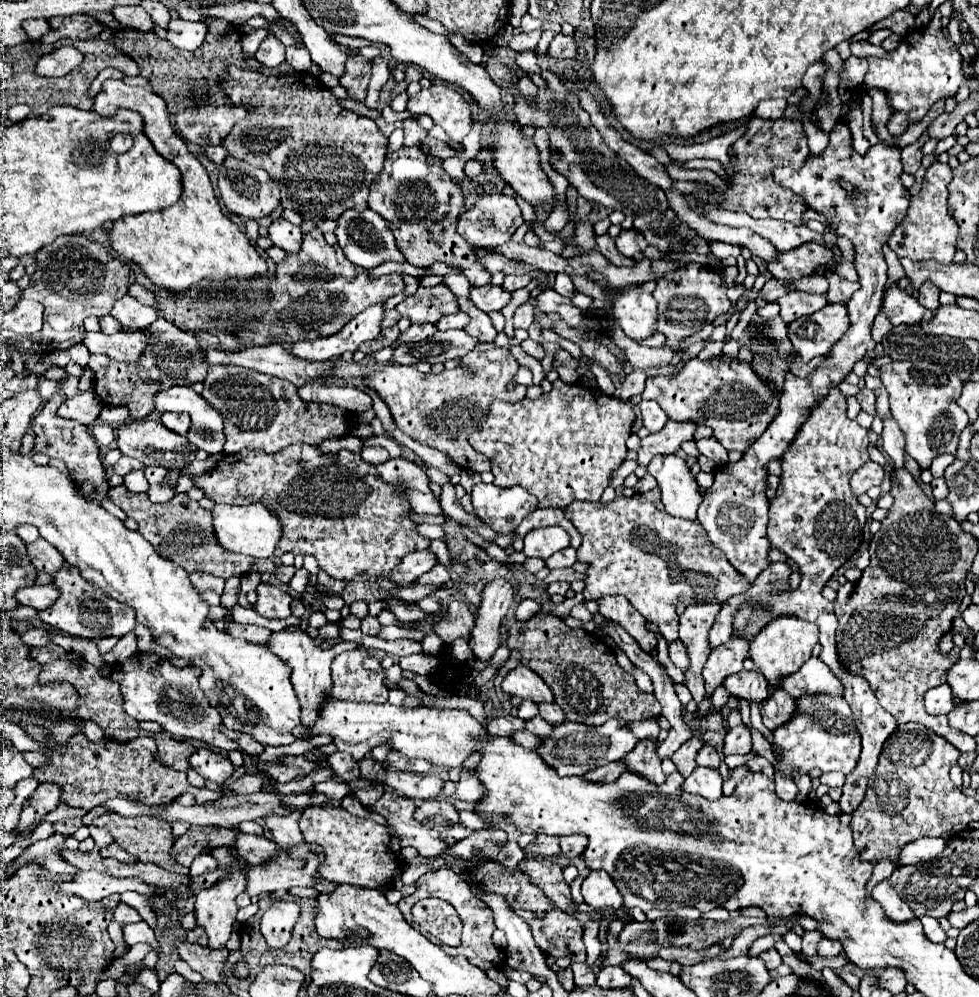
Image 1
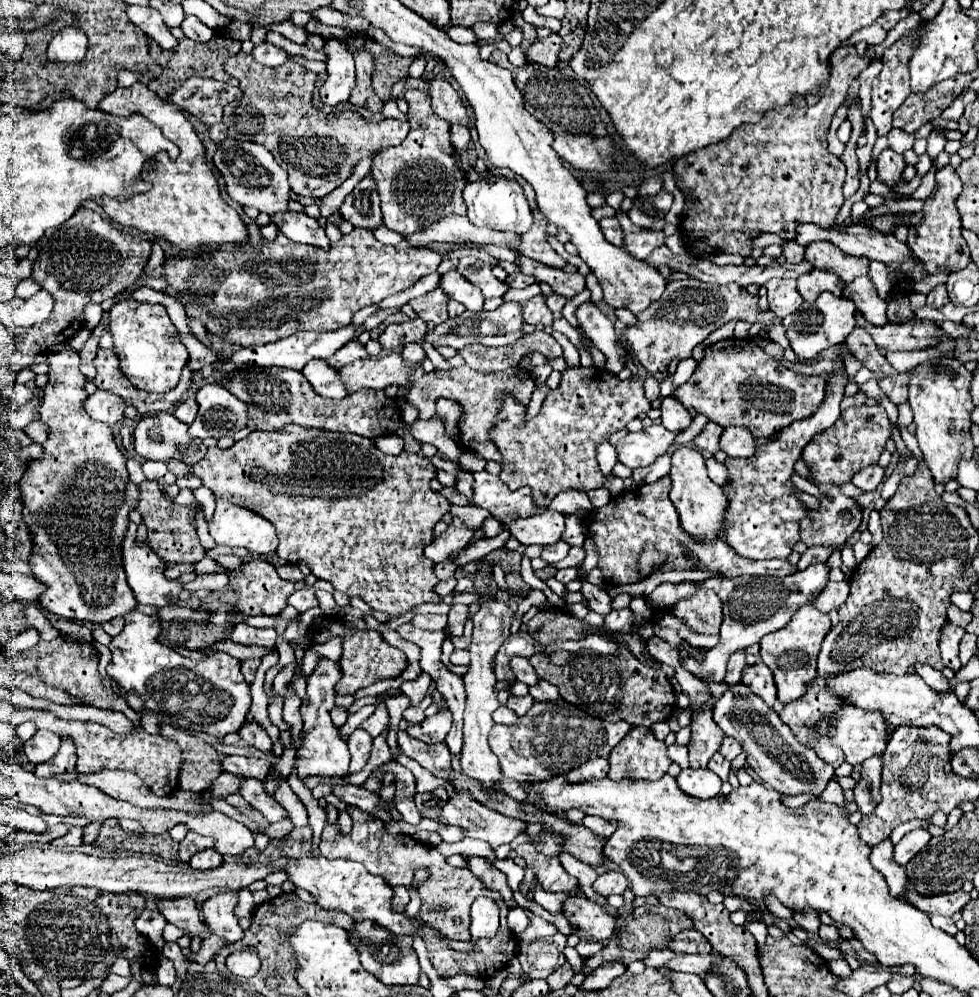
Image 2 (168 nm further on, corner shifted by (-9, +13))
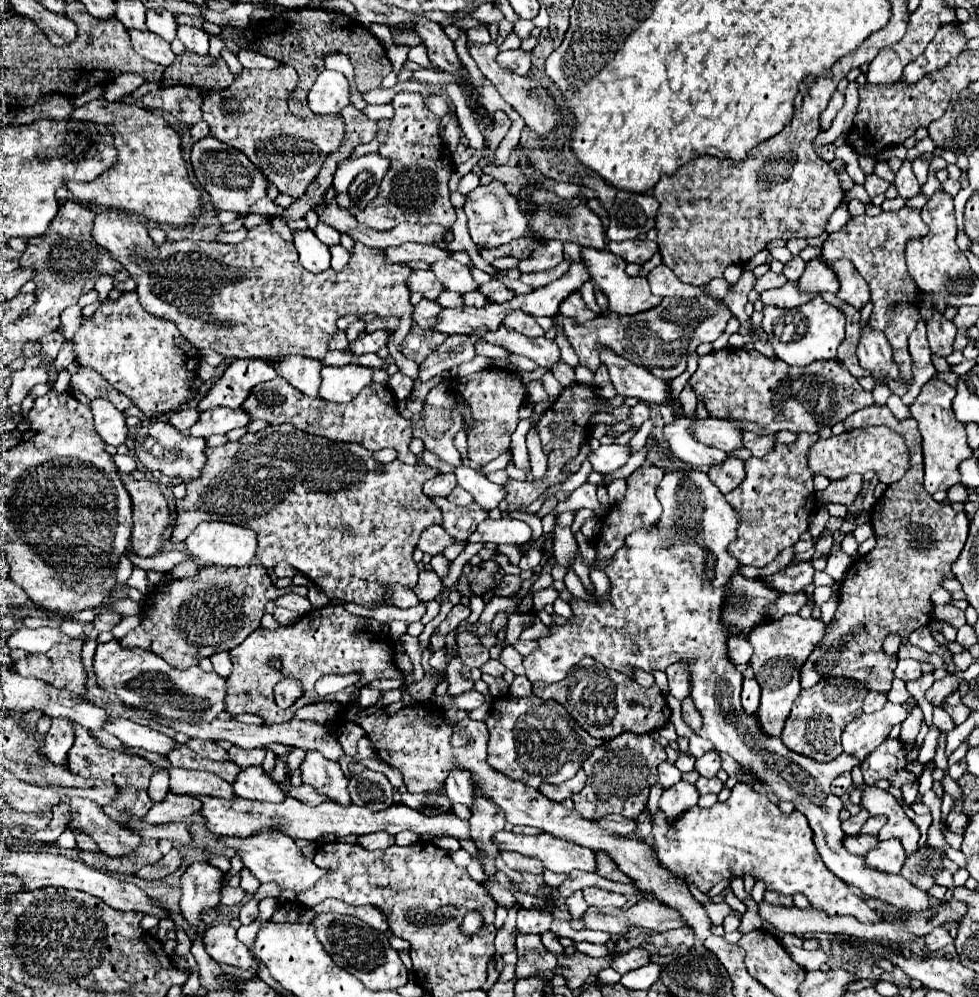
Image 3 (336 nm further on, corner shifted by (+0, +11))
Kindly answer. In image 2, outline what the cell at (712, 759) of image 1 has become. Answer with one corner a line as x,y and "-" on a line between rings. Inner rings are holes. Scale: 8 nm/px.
715,753
715,755
711,757
707,769
715,771
715,775
721,777
721,781
725,783
725,781
727,781
727,775
729,775
729,765
731,765
731,763
727,763
727,759
723,759
721,753

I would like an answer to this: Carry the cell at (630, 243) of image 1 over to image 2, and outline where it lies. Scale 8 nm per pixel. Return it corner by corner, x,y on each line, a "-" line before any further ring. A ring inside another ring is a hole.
639,231
639,233
625,233
623,243
629,255
633,255
635,259
647,259
647,255
651,255
653,249
661,247
665,241
665,233
663,231

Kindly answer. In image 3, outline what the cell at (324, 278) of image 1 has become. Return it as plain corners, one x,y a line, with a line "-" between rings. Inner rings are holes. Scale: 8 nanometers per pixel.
108,211
108,213
98,213
94,217
94,229
92,229
92,235
96,239
98,245
102,245
104,249
108,249
112,253
114,259
118,259
124,269
130,273
130,277
136,281
136,293
140,297
140,303
146,311
150,311
152,315
158,315
158,317
164,317
164,319
170,319
182,333
184,339
188,339
196,349
212,349
224,357
242,357
242,359
270,359
270,357
280,357
280,355
306,355
306,357
312,357
312,359
324,359
324,355
328,353
328,341
332,339
332,335
336,333
336,319
342,317
342,315
350,315
350,313
376,313
380,317
386,317
386,315
396,315
400,317
400,325
394,333
394,337
390,337
390,343
388,343
388,351
390,353
398,353
400,351
400,343
404,341
404,337
410,333
410,327
412,327
412,313
414,313
414,305
410,303
410,287
408,287
408,277
414,273
412,267
408,267
406,263
390,263
386,261
386,253
384,249
376,249
376,247
368,247
368,245
362,245
360,241
354,243
352,251
350,251
350,261
348,265
342,269
342,271
334,271
334,269
328,269
324,273
310,273
306,271
300,261
298,261
298,253
294,251
294,245
284,241
270,223
262,223
254,229
248,231
248,237
246,241
238,243
238,245
226,245
226,243
216,243
216,241
190,241
190,239
184,239
184,241
166,241
162,245
154,245
152,239
148,237
148,229
134,217
122,217
118,211

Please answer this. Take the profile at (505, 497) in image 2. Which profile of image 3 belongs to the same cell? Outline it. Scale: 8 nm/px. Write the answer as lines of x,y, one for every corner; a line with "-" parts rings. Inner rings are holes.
458,467
454,473
458,479
458,485
464,487
474,497
474,501
486,511
496,509
500,505
500,501
506,497
504,487
488,481
486,475
482,475
480,471
474,471
468,467

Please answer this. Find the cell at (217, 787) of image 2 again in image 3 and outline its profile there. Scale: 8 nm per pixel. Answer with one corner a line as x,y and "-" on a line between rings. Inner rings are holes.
168,791
168,795
154,803
154,807
146,813
146,823
158,823
158,821
174,821
182,817
190,817
198,813
202,803
194,795
178,795

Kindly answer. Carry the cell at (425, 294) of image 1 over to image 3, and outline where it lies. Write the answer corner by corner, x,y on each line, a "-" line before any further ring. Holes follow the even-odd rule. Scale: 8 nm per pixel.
418,325
412,327
412,331
406,335
402,343
402,353
416,363
422,363
428,353
432,353
442,341
446,339
444,333
434,331
434,329
422,329

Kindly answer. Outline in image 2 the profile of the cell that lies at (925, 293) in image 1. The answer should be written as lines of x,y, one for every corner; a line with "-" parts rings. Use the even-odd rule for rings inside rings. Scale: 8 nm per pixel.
937,285
929,295
927,295
927,305
929,307
935,307
935,309
941,309
949,303
949,297
947,297
947,289
945,285

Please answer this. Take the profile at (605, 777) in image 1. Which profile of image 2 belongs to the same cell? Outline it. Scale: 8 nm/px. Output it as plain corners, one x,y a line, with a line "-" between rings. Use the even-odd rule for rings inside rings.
599,757
595,761
587,761
581,767
573,769
567,773
567,781
591,781
591,779
603,779
607,775
609,769
609,761

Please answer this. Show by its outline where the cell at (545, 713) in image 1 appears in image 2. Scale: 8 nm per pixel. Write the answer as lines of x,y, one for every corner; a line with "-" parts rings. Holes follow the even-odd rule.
539,679
533,687
529,687
529,695
535,701
555,701
555,699
559,699
559,691
543,679

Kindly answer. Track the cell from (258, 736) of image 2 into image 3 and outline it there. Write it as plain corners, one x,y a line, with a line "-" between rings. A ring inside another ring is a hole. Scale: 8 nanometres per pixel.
238,745
230,747
230,759
238,763
240,767
250,767
250,765
262,765
266,751
264,749
242,749

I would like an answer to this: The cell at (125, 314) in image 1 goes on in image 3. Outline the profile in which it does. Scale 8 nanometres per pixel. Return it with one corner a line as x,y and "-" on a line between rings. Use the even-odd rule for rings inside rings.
136,291
122,293
118,301
100,305
90,319
84,319
80,331
74,335
74,343
76,343
76,359
80,361
80,365
96,369
114,389
130,397
138,405
138,409
142,409
146,415
154,417
160,413
174,411
196,395
196,391
190,389
190,383
196,377
196,367
200,365
200,353
180,335
174,323
150,315
140,305

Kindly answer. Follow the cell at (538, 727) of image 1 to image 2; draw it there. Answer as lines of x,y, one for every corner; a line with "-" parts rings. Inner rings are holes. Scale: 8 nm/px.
525,695
525,697
509,697
507,699
507,707
511,709
511,711
515,711
519,717
527,711
527,709
531,709
531,703
533,703
533,699
529,697
529,695

